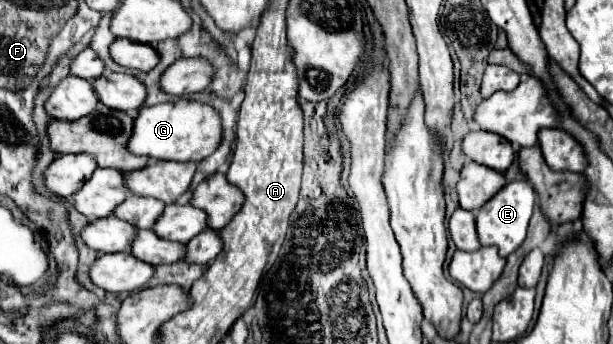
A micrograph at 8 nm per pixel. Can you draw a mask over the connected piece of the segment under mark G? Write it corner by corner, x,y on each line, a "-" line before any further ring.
180,98
178,102
166,102
166,104
140,108
128,148
132,154
150,156
156,160
200,162
220,146
220,140
222,140
222,118
218,110
212,108
210,104

